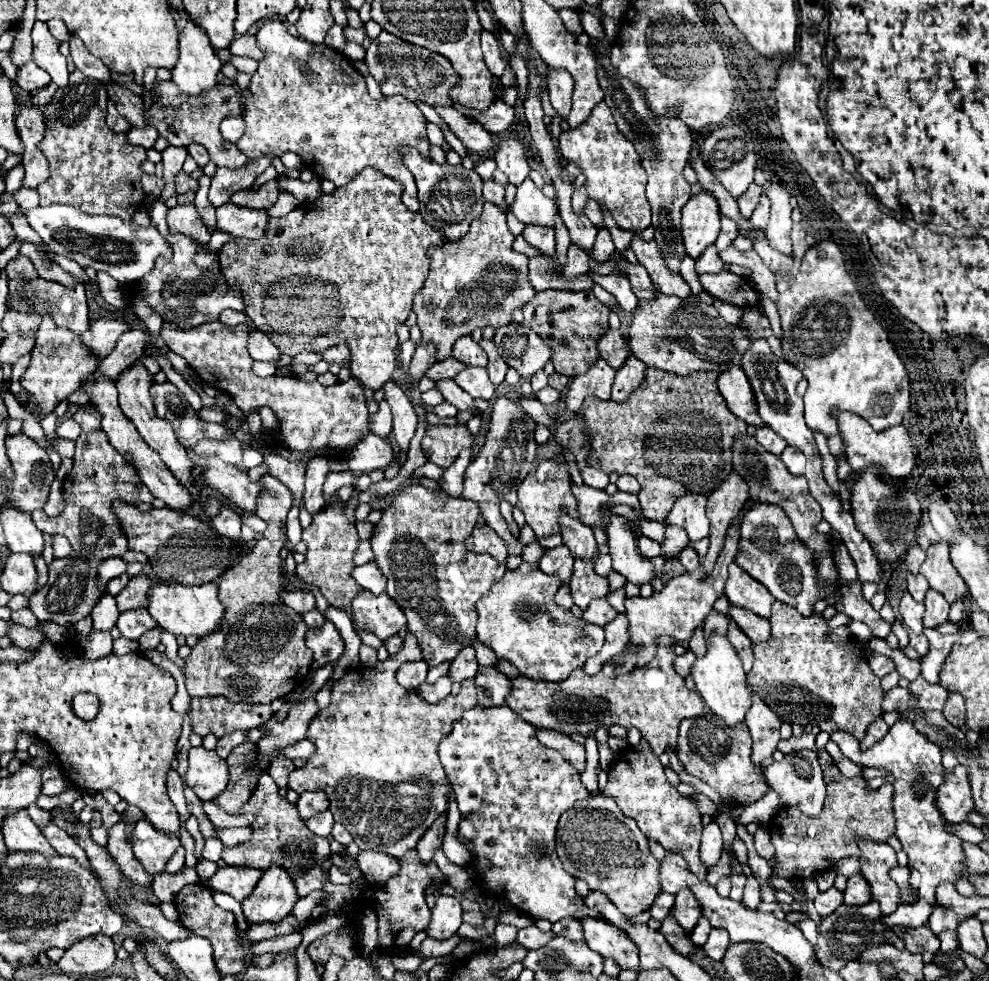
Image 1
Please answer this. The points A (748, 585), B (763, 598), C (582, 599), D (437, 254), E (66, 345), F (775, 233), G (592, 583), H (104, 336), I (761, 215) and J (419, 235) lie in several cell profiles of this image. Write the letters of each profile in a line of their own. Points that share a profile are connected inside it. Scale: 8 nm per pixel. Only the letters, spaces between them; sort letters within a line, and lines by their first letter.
A B
C G
D
E
F
H
I
J

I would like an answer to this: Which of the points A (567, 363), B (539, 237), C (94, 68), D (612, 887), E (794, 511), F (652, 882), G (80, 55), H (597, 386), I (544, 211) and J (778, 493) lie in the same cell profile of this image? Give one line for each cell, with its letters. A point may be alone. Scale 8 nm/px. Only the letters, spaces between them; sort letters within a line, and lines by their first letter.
A
B
C G
D F
E J
H
I

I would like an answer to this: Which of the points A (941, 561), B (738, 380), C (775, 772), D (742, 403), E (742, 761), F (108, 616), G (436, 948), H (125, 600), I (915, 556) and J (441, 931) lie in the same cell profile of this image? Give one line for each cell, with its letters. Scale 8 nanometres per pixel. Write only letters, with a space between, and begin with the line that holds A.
A
B D
C
E
F
G
H
I
J

